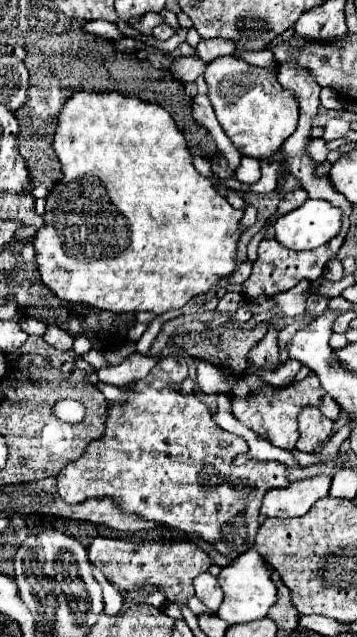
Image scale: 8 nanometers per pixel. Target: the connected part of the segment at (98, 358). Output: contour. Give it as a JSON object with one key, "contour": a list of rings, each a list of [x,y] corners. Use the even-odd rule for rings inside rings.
{"contour":[[[90,350],[86,356],[79,357],[83,360],[86,360],[86,362],[90,362],[94,368],[106,368],[108,364],[106,364],[106,360],[104,360],[104,354],[102,352],[96,352],[96,350]]]}

